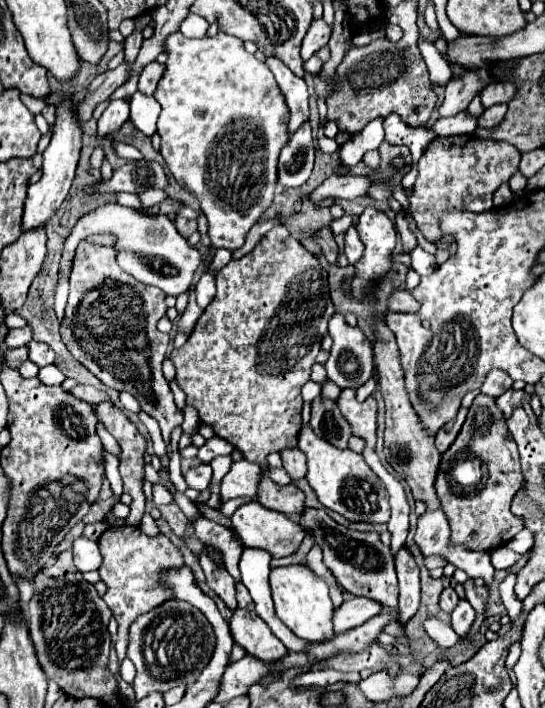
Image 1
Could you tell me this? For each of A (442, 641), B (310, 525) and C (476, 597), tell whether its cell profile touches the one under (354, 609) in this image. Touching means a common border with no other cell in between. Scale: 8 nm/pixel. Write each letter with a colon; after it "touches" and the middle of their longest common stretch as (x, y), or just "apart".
A: apart
B: touches (369, 598)
C: apart

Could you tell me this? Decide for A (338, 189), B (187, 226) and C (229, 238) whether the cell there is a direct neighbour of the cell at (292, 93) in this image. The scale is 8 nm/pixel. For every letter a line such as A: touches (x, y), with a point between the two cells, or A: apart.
A: apart
B: apart
C: touches (282, 95)

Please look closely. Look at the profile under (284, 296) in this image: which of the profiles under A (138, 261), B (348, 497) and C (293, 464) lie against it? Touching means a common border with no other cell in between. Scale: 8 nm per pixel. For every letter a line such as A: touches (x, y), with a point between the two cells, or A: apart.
A: apart
B: touches (298, 436)
C: touches (287, 447)

